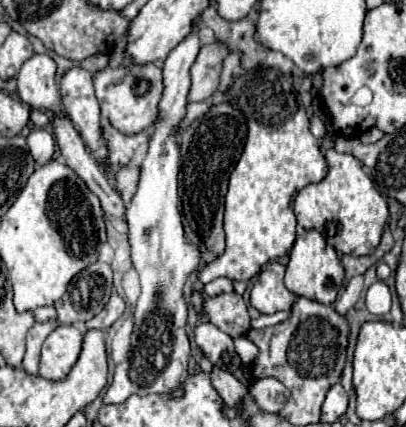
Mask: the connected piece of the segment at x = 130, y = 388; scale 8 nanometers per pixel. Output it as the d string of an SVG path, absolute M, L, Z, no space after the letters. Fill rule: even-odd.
M200 18L194 20L192 32L168 54L164 60L164 94L160 100L160 118L154 124L154 132L150 138L148 154L142 162L142 174L138 182L138 192L134 194L126 218L128 218L128 238L132 246L132 262L134 268L140 274L140 284L142 292L138 296L138 302L134 306L134 316L136 316L136 326L132 332L132 350L126 362L118 364L114 370L114 378L110 388L104 394L104 404L122 404L128 396L132 394L166 394L170 398L180 398L184 394L184 380L188 378L188 358L190 358L190 342L186 336L186 314L188 314L188 304L184 300L184 282L190 272L194 272L200 264L200 254L196 254L196 246L192 246L182 228L182 216L178 210L178 172L180 172L180 150L178 150L178 134L174 130L176 124L184 118L186 112L186 96L188 96L188 86L190 86L190 66L196 60L196 54L200 50L200 38L198 38L198 28L200 28Z

